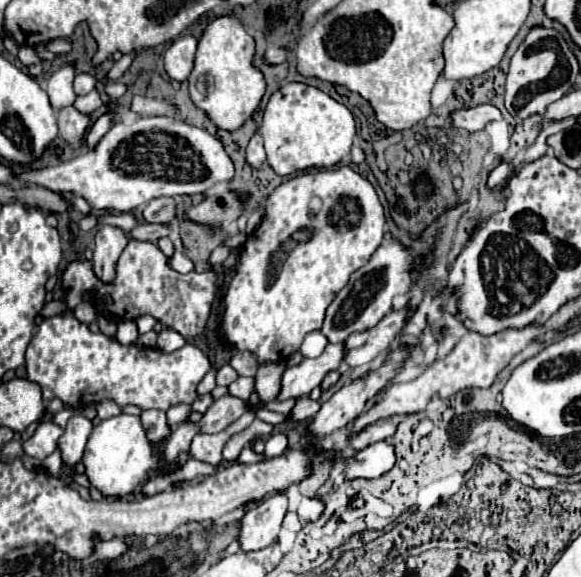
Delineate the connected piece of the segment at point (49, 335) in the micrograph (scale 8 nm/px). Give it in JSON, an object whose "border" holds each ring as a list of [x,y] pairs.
{"border":[[[64,314],[64,316],[52,316],[42,320],[26,350],[26,370],[28,370],[28,380],[40,384],[44,400],[60,398],[66,406],[76,406],[76,404],[94,404],[108,398],[114,400],[118,406],[134,404],[142,410],[148,408],[168,410],[174,404],[180,402],[190,404],[194,398],[198,398],[196,386],[210,370],[210,362],[202,354],[202,350],[192,344],[186,344],[184,348],[174,350],[170,354],[158,348],[138,348],[136,344],[124,346],[114,338],[104,336],[102,332],[96,334],[90,332],[88,324],[78,322],[72,314]]]}

